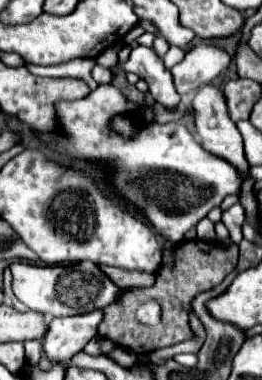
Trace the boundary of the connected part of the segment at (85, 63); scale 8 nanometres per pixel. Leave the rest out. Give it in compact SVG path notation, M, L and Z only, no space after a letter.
M69 60L65 64L57 66L35 66L25 62L25 68L35 76L47 76L47 78L79 78L85 80L91 89L97 88L98 84L91 78L91 68L95 66L95 60Z

